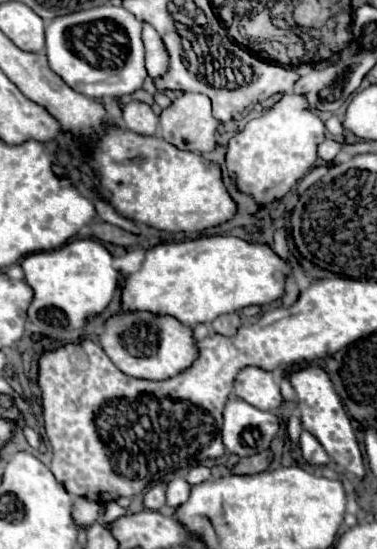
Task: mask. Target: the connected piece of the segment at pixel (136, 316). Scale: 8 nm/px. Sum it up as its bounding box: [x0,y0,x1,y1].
[98,309,198,381]

